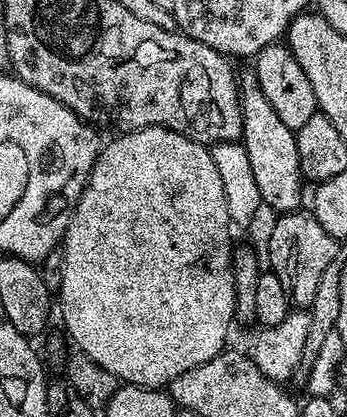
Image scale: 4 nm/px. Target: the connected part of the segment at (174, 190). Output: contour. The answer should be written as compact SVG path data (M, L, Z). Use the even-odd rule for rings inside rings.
M142 127L138 131L126 131L119 139L103 146L98 152L98 160L86 179L86 188L78 204L74 206L72 217L68 221L66 235L62 238L62 284L56 292L56 299L62 302L62 323L70 334L81 354L92 357L96 365L108 369L123 384L131 383L137 387L165 388L180 373L188 373L188 369L196 369L196 365L204 365L212 361L227 346L226 338L230 335L230 322L234 319L234 247L230 243L230 214L224 201L224 181L220 181L220 173L216 169L216 161L211 148L204 143L189 139L180 131L171 127Z

